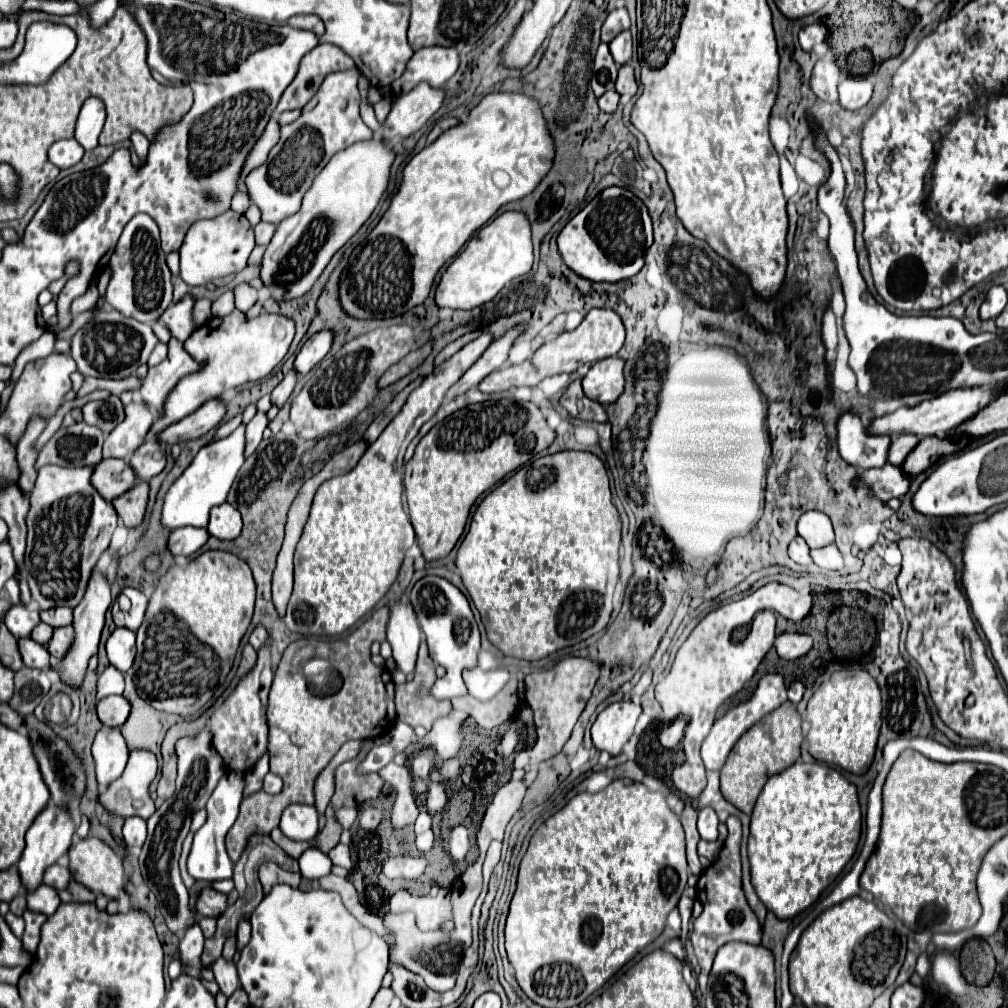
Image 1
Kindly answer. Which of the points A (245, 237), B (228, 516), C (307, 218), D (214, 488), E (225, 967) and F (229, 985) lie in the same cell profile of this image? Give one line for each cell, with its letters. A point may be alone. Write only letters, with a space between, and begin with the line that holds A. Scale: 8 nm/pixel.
A
B
C
D
E F

